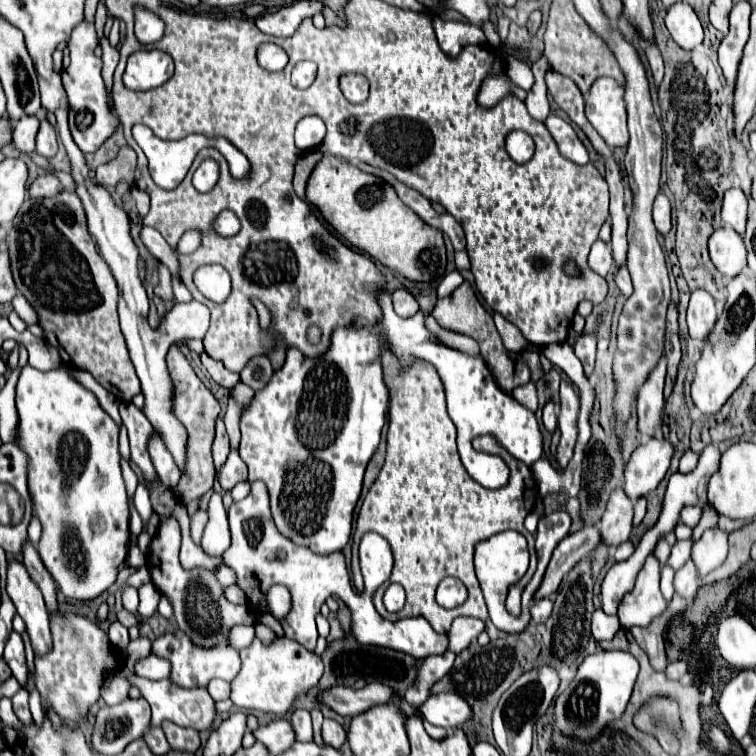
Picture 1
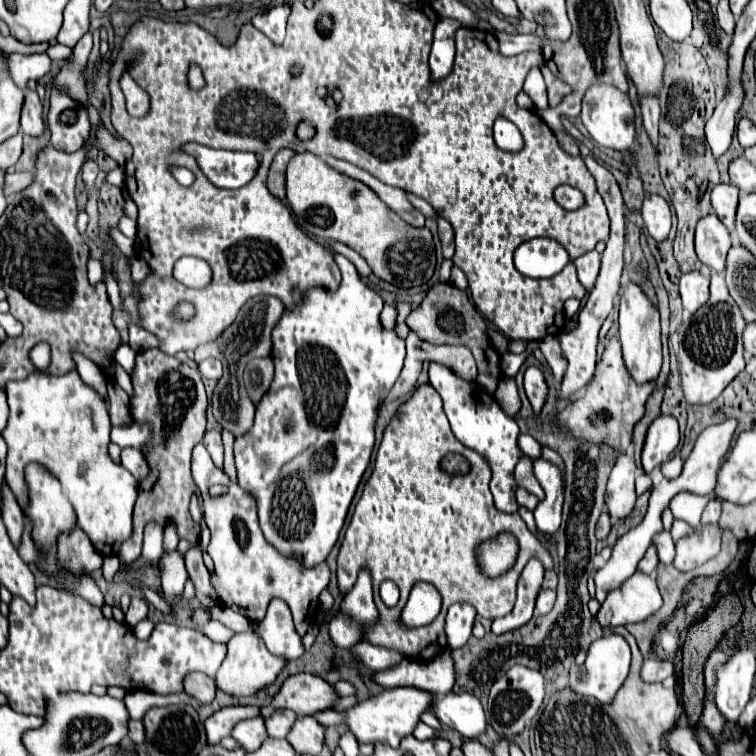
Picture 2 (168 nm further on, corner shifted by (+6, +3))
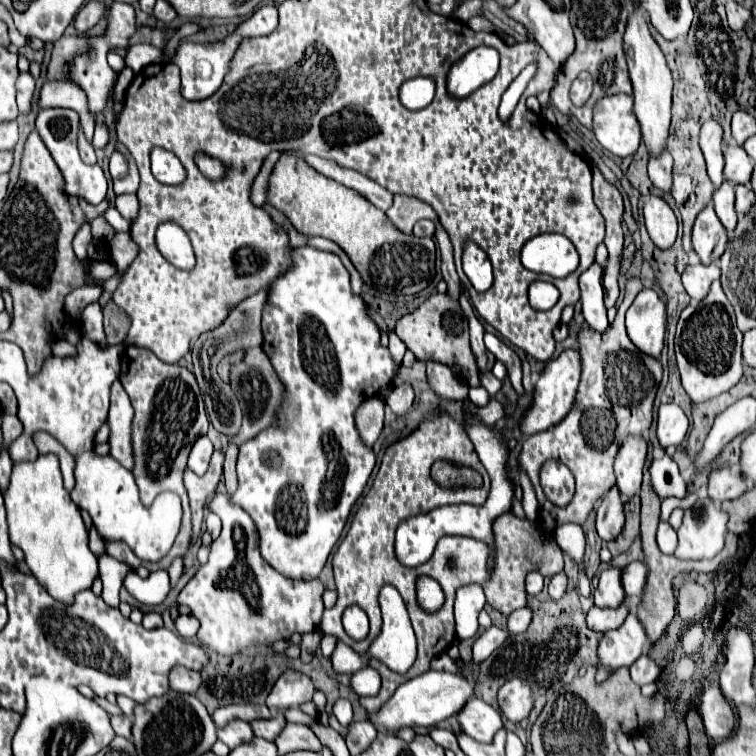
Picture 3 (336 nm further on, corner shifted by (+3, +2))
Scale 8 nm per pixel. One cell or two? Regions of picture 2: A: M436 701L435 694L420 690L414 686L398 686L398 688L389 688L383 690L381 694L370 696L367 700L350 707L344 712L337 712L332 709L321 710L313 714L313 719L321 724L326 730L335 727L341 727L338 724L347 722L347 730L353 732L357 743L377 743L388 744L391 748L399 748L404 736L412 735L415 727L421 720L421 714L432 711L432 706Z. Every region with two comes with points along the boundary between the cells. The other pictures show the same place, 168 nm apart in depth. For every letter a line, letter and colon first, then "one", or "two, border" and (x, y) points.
A: one

